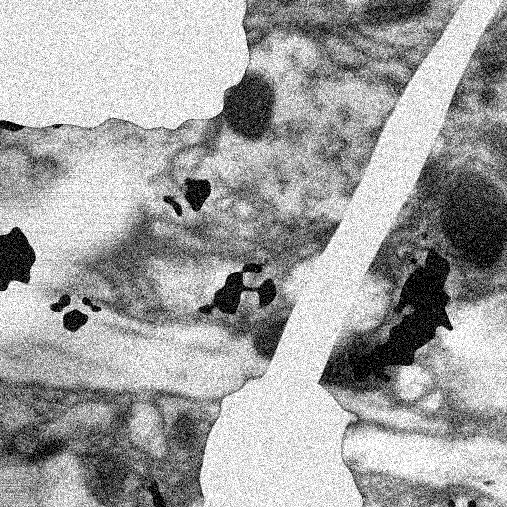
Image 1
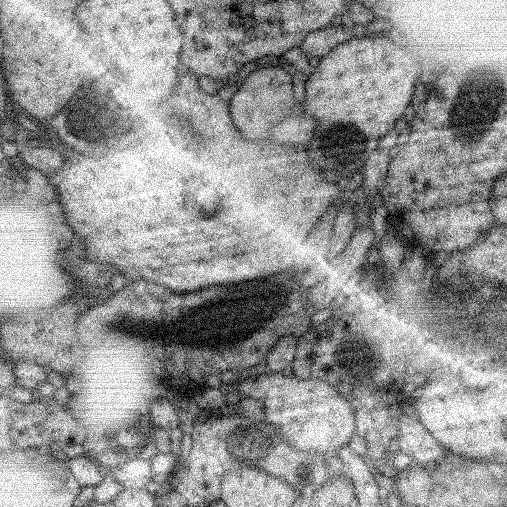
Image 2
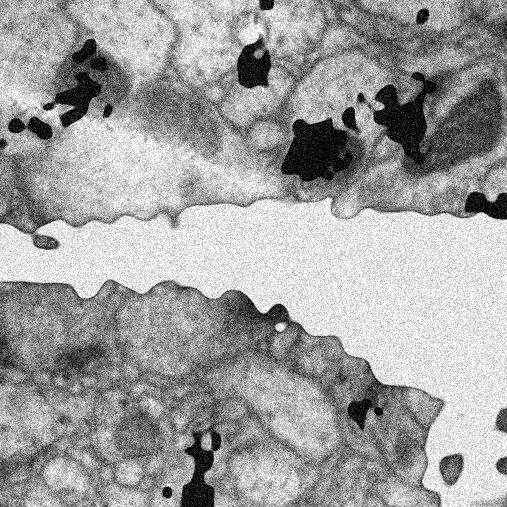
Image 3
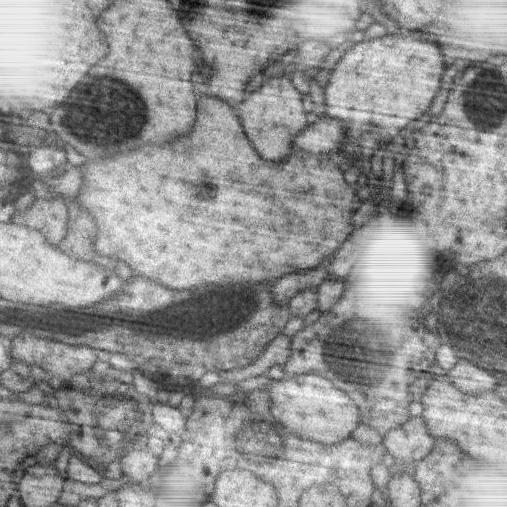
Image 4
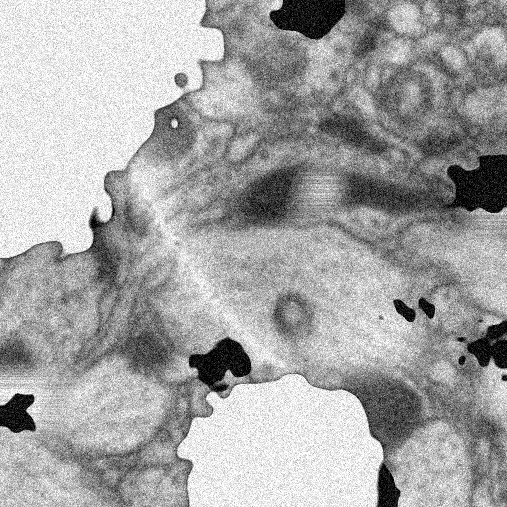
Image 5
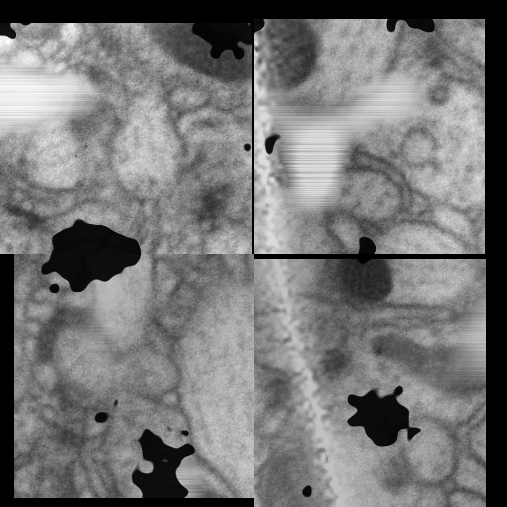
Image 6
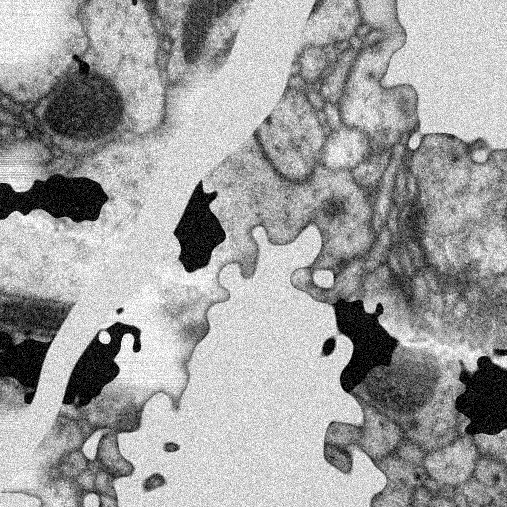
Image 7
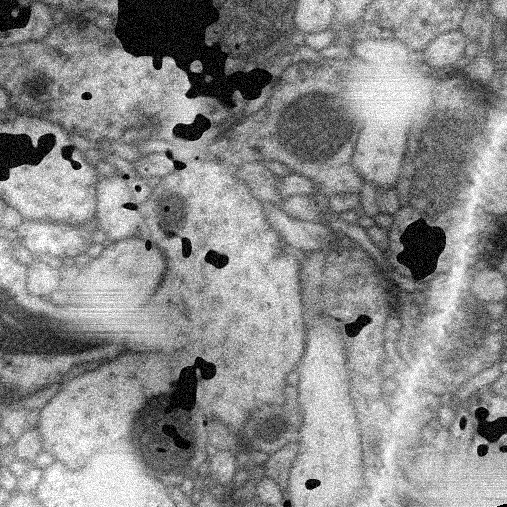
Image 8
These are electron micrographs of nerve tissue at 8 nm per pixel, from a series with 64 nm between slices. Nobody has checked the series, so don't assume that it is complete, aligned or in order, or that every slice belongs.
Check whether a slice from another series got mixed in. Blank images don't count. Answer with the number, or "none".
1

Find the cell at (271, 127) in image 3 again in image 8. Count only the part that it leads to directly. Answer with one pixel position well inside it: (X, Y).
(119, 215)

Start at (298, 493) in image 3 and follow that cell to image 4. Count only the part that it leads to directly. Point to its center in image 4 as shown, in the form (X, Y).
(247, 505)

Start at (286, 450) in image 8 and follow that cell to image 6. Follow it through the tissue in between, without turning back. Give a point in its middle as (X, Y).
(172, 316)

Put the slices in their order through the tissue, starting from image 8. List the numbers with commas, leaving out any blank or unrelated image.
8, 7, 4, 5, 2, 6, 3

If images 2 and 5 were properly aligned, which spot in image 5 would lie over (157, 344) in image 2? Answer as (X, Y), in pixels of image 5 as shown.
(364, 177)

